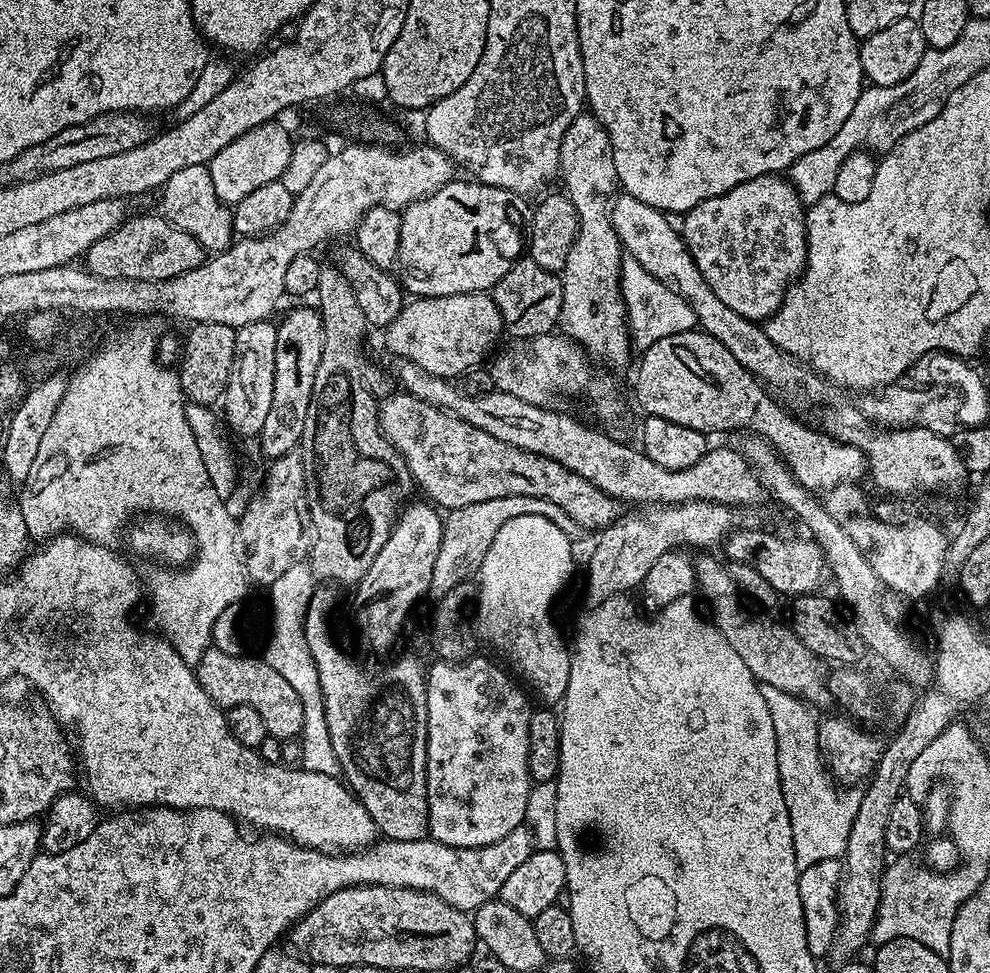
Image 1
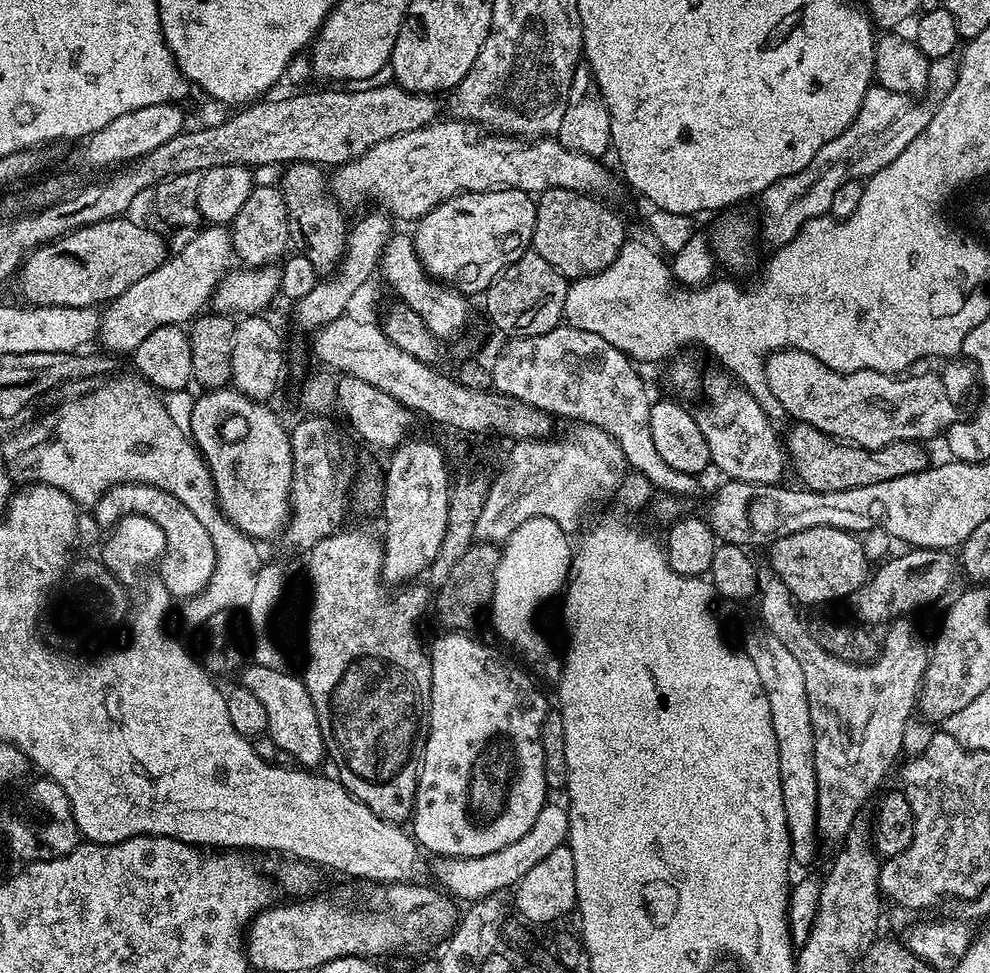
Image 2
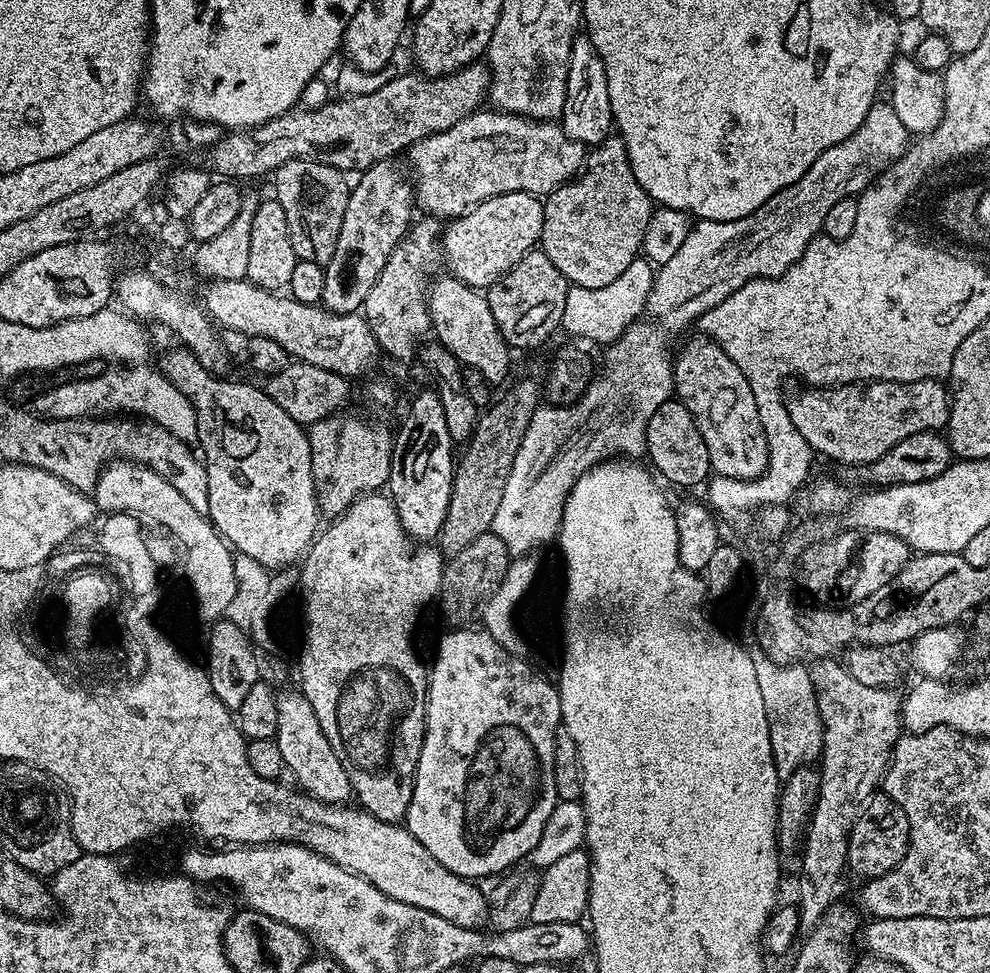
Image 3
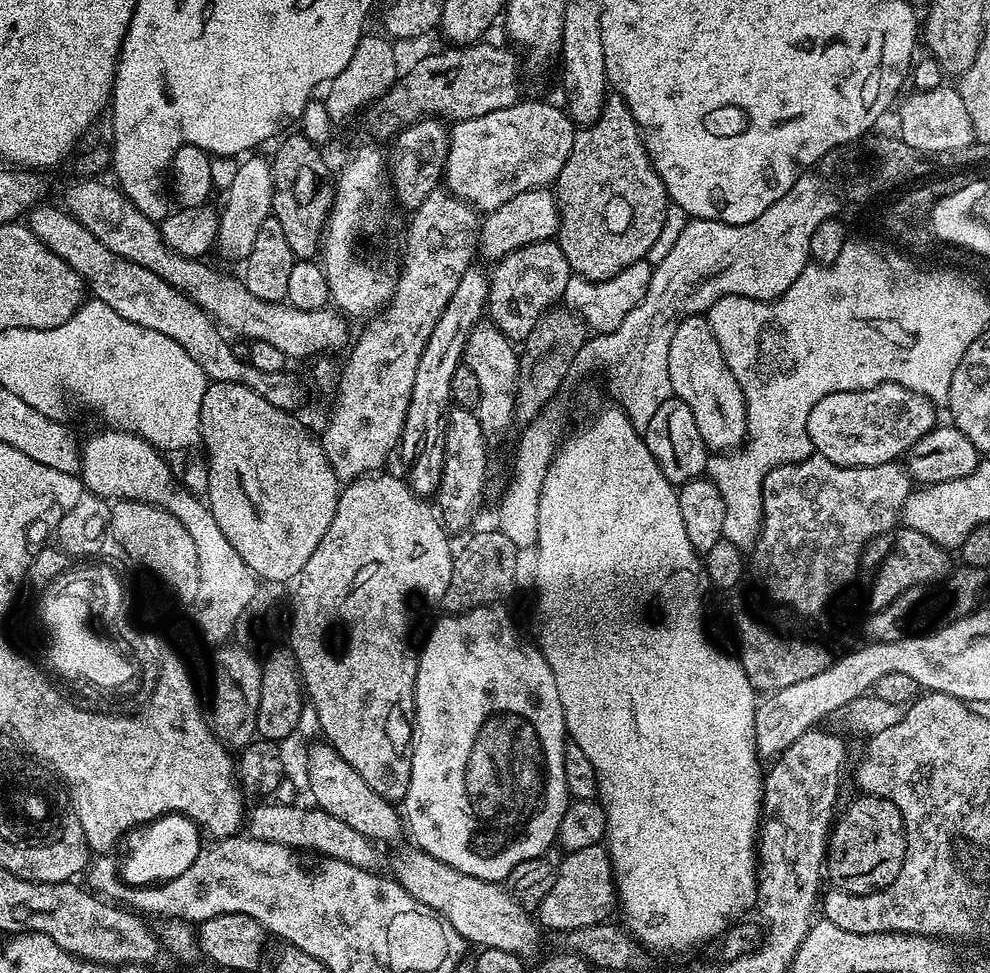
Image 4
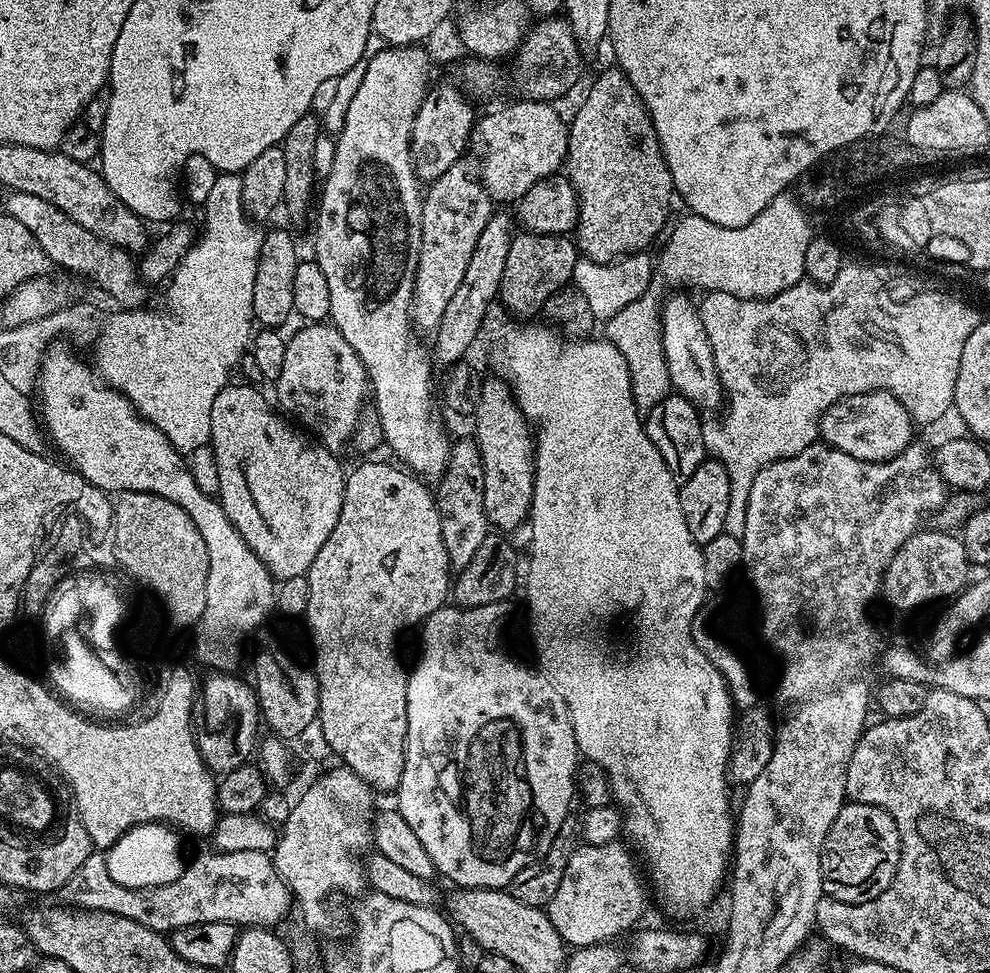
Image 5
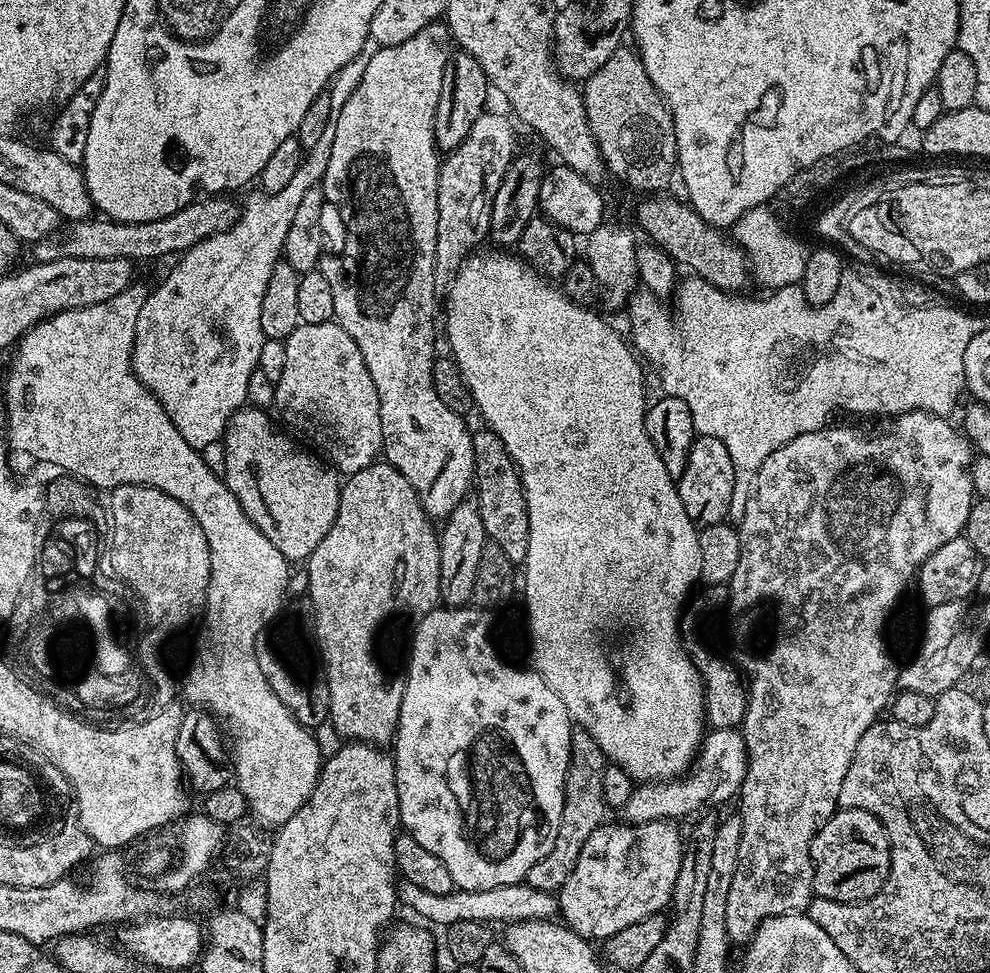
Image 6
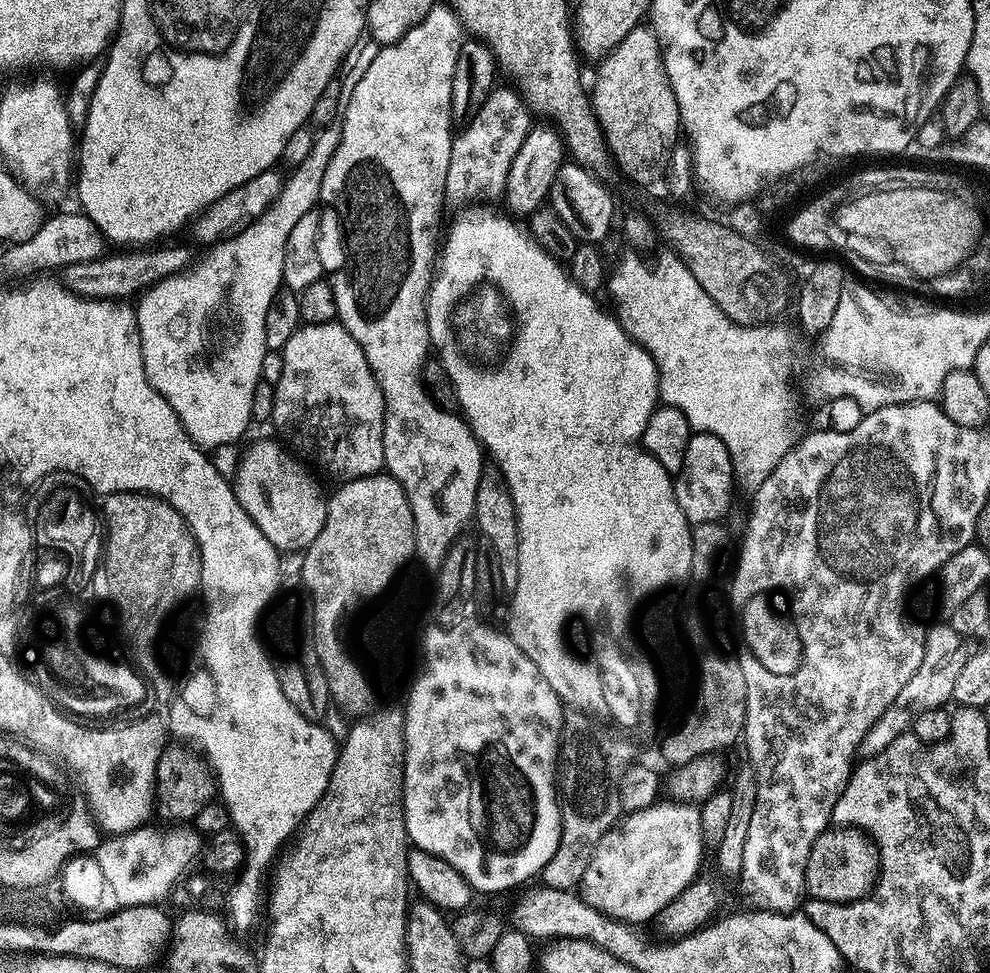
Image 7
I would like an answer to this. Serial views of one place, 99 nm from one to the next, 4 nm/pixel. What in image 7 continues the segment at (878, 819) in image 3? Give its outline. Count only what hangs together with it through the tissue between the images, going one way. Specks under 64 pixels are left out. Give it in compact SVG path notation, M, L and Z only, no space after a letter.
M825 830L814 842L804 871L804 886L807 895L814 900L835 904L849 904L868 895L878 875L880 854L876 845L859 830Z

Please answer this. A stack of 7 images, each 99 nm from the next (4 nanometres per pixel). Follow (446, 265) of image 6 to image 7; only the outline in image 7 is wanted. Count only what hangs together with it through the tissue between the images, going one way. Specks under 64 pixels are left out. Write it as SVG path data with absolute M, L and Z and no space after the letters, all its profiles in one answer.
M493 87L492 93L484 99L482 106L467 117L468 125L461 132L459 129L452 137L450 170L446 170L446 193L449 197L472 196L475 192L503 193L510 174L510 166L514 162L514 154L518 154L522 142L526 142L526 134L532 129L534 116L524 96L515 87L500 87Z

